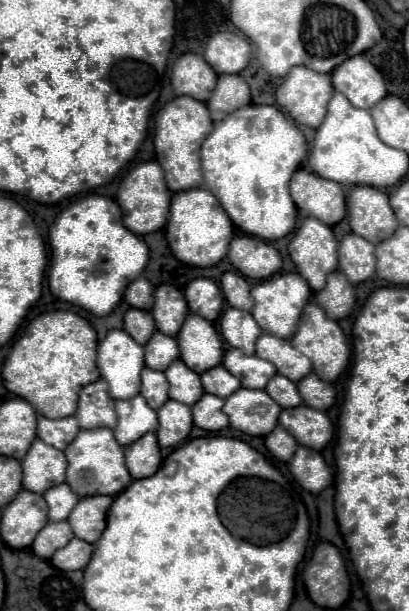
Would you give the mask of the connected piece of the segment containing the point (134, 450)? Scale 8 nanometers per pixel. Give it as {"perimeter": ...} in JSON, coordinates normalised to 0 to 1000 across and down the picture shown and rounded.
{"perimeter":[[[357,709],[337,725],[303,732],[308,741],[308,764],[328,784],[352,784],[377,777],[391,768],[396,745],[377,709]]]}

